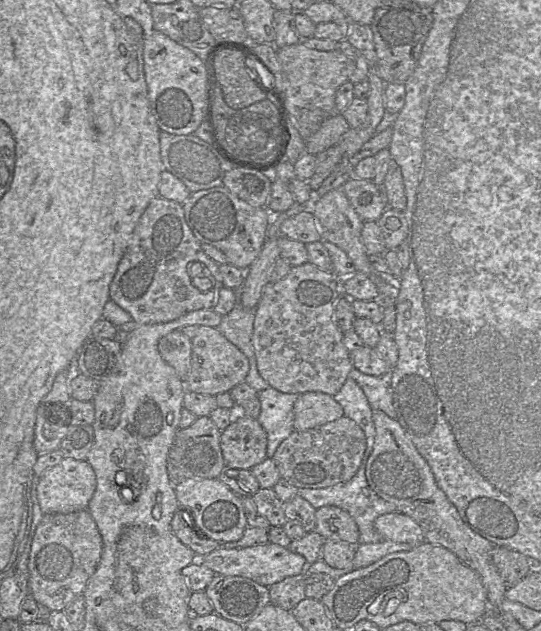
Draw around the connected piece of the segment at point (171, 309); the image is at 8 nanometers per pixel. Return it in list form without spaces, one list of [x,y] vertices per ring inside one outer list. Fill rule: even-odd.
[[[157,196],[146,207],[133,231],[110,284],[110,299],[127,311],[137,324],[167,323],[191,311],[213,308],[223,286],[220,264],[204,251],[203,244],[194,236],[185,218],[183,203]],[[194,261],[204,263],[214,276],[215,284],[210,290],[201,291],[194,285],[190,274],[190,264]]]

